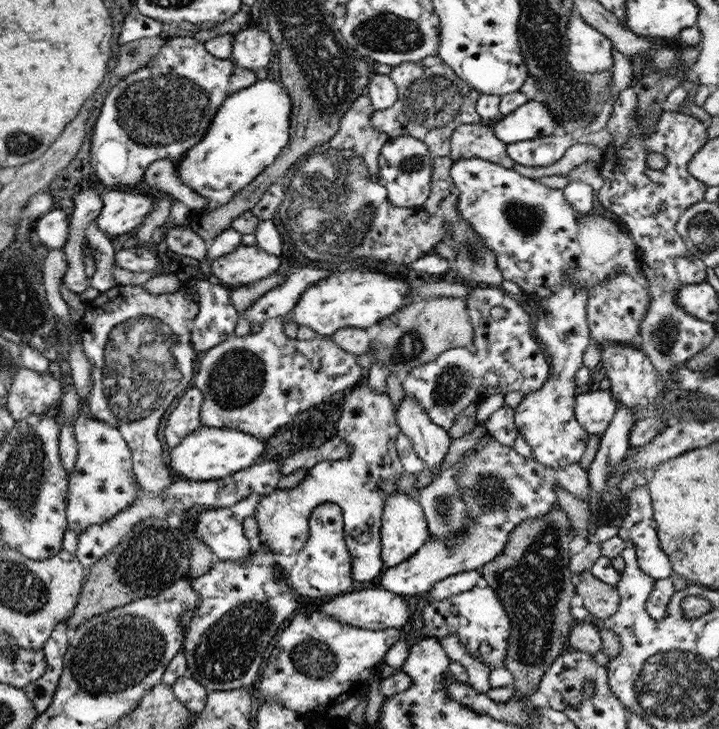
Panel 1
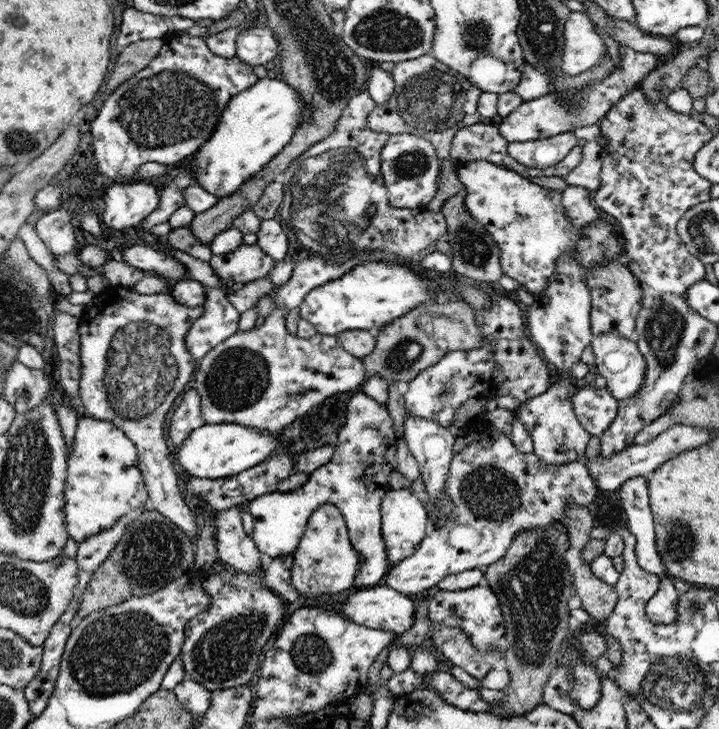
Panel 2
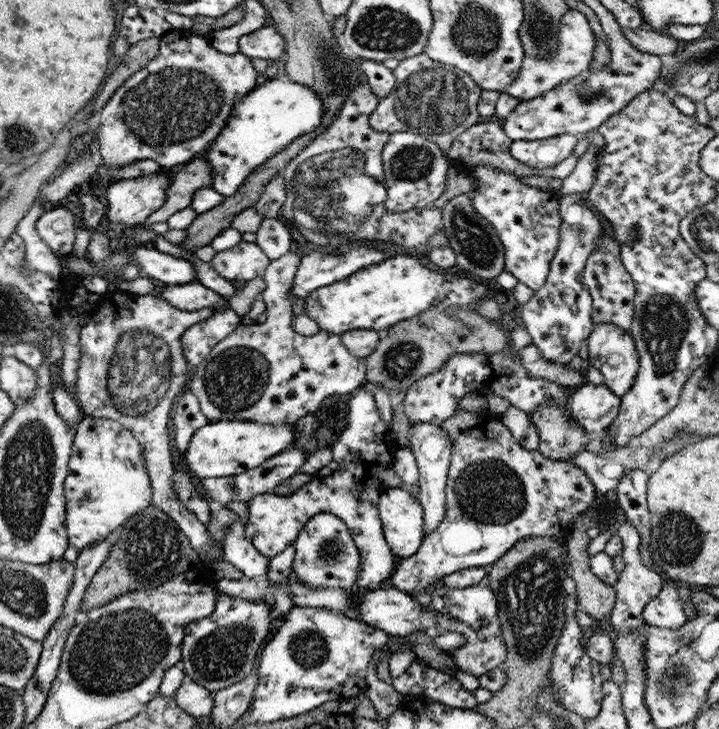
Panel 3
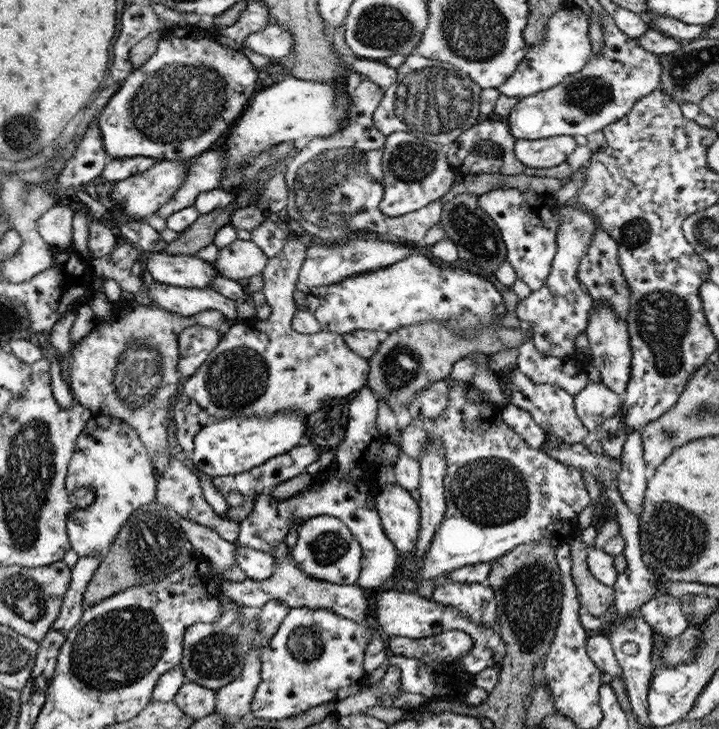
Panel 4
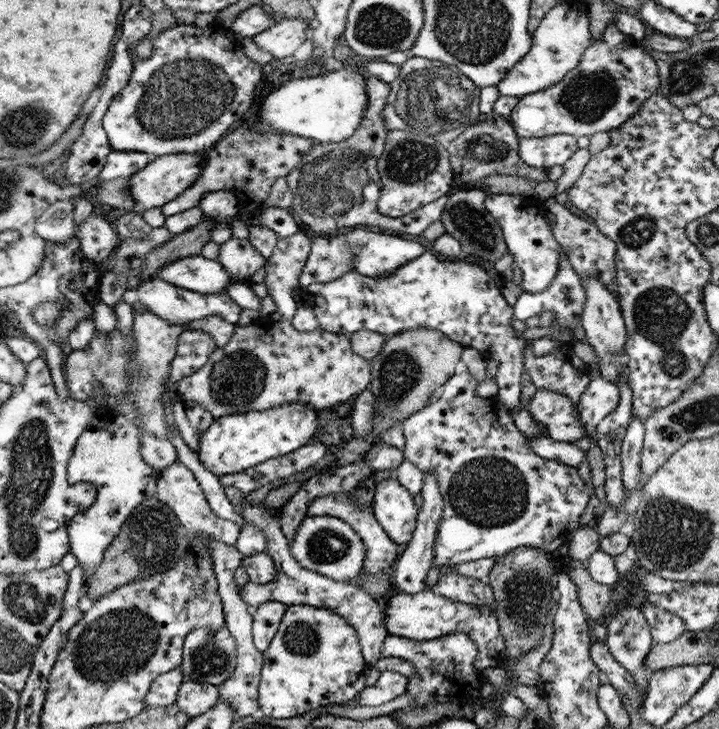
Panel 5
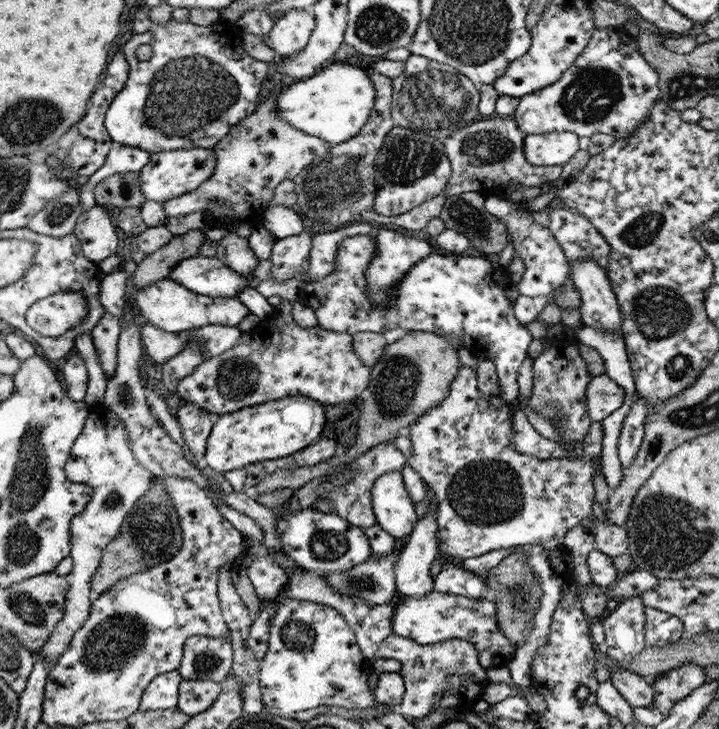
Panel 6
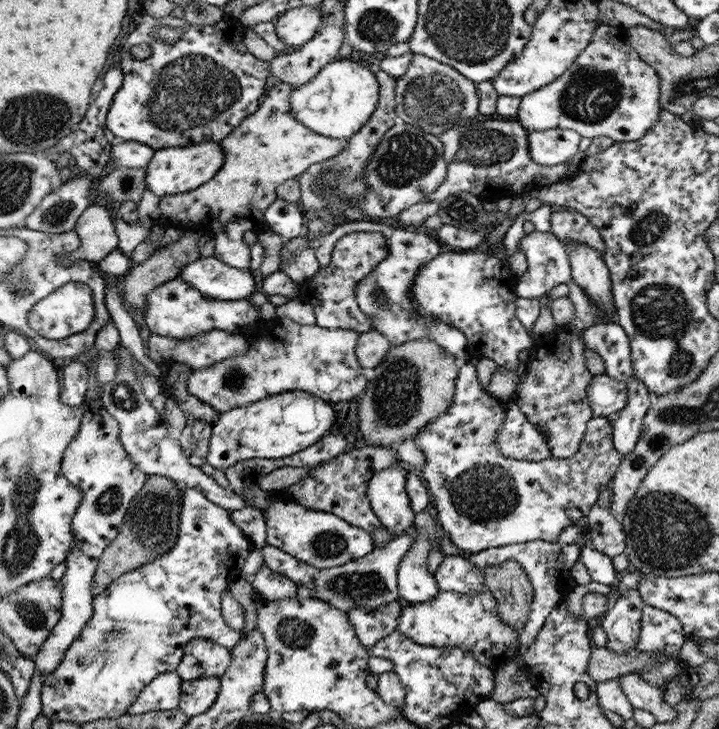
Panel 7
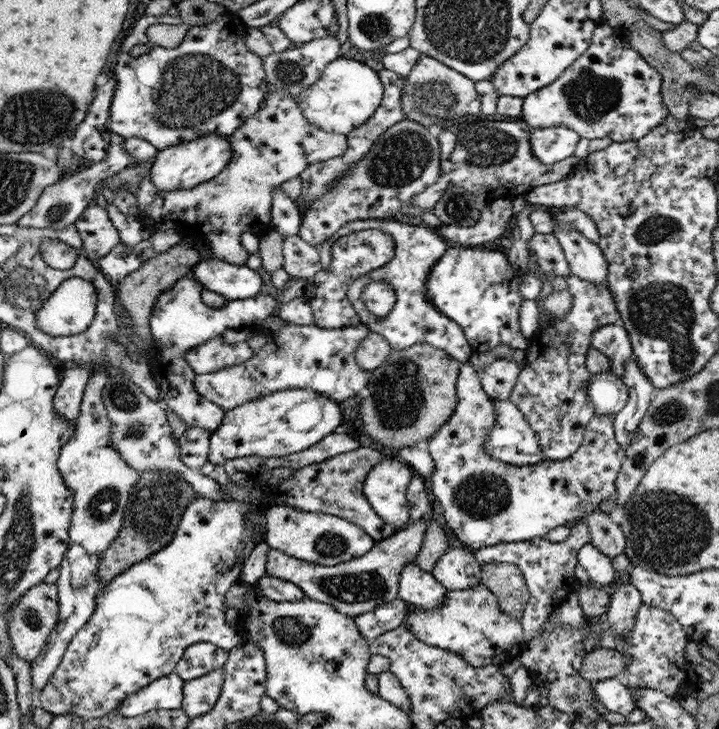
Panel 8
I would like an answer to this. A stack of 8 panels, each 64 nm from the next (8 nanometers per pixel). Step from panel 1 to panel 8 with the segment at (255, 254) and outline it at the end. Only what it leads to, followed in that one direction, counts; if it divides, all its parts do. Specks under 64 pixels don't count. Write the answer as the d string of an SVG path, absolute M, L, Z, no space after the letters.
M271 90L270 98L266 100L266 106L258 111L256 115L246 119L245 124L238 128L237 131L233 132L232 136L230 136L230 143L232 143L233 158L230 159L228 166L222 170L220 175L207 180L205 183L199 184L197 187L187 188L186 190L158 190L157 196L155 196L154 202L150 205L150 208L141 210L138 206L138 210L142 212L140 213L140 216L144 216L144 218L142 218L144 226L148 228L152 234L156 231L172 229L182 234L183 237L200 237L205 235L209 248L217 259L226 261L228 264L244 266L248 263L249 254L246 252L246 244L242 244L242 233L256 232L258 235L263 235L269 230L274 230L273 217L271 213L271 208L273 206L272 191L283 182L299 176L308 165L314 164L315 162L323 162L328 159L333 159L337 156L342 156L342 154L347 151L347 136L336 134L335 132L326 132L325 130L320 130L317 126L310 124L307 122L306 118L303 117L302 111L297 106L297 102L293 98L290 98L285 90Z

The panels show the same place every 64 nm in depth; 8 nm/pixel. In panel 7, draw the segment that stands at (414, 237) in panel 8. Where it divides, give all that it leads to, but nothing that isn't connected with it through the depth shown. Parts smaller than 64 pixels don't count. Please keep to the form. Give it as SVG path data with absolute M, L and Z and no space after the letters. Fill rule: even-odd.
M376 220L348 221L336 226L328 234L308 241L308 245L316 255L320 269L326 268L331 262L333 248L338 240L353 232L379 232L387 240L388 252L386 258L383 258L378 266L359 282L354 294L361 312L364 312L364 316L372 318L372 331L380 332L382 336L386 336L392 348L396 348L400 344L406 344L406 342L422 340L422 338L434 340L440 348L450 352L460 363L467 362L471 357L467 352L468 342L464 334L460 330L454 329L454 327L440 323L440 321L430 320L428 323L424 323L424 321L418 320L420 313L412 302L413 278L417 275L420 267L444 252L444 247L434 237L434 234L421 228L394 227L385 223L378 223ZM375 292L384 294L384 299L386 299L384 308L376 302Z

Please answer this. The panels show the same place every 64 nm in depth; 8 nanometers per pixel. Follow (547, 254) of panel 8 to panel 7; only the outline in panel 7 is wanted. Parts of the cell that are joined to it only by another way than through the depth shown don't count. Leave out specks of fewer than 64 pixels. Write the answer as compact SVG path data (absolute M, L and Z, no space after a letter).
M534 231L520 240L518 247L526 255L528 270L515 286L516 297L540 298L548 295L548 292L558 284L569 284L571 278L571 266L565 244L552 232Z

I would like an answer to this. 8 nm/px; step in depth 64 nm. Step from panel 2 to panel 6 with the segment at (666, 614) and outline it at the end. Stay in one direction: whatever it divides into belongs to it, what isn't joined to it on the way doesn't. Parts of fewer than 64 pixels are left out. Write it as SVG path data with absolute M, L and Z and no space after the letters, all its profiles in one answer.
M645 607L646 647L666 647L684 636L683 622L668 612Z

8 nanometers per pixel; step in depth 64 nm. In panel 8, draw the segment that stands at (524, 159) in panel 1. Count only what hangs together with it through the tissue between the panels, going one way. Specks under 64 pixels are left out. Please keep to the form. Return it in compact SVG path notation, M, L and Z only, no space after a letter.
M566 127L534 128L530 142L533 155L544 164L554 164L574 155L581 136Z

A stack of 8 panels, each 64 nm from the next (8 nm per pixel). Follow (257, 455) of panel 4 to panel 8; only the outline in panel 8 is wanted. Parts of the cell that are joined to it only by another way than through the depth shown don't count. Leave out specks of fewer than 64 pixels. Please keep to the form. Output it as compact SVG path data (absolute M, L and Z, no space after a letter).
M288 388L272 395L232 407L224 418L223 424L211 434L208 460L214 464L226 464L233 458L243 456L288 456L306 450L326 436L335 433L342 424L339 402L308 390Z

